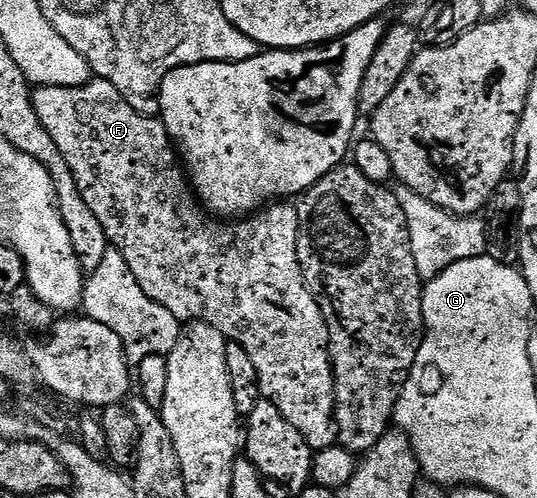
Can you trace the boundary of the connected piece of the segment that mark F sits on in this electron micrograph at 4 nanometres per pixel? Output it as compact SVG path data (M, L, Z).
M101 78L89 80L85 86L38 86L32 90L32 107L38 120L42 120L42 128L46 128L46 132L50 132L50 140L54 140L54 144L58 144L58 152L62 152L62 156L74 176L74 184L78 184L78 192L82 192L82 200L86 200L86 204L90 204L90 212L94 212L94 216L98 216L98 224L102 224L109 243L119 250L126 260L126 264L130 264L130 272L134 272L138 284L142 284L142 292L146 292L146 296L150 296L150 300L162 304L162 308L169 310L174 317L180 319L181 323L205 322L218 328L218 332L222 332L222 336L228 339L229 343L240 345L254 364L256 382L258 387L260 386L261 392L264 393L261 394L263 401L272 402L274 408L278 408L278 412L282 412L282 416L308 441L308 445L312 447L313 451L328 450L337 445L336 385L332 371L332 355L328 348L328 322L324 318L323 305L312 293L309 283L304 281L304 273L298 260L299 209L295 205L272 204L243 220L221 220L219 217L213 216L198 201L189 179L186 177L185 167L178 157L177 147L174 145L172 137L169 136L163 121L156 116L151 118L148 114L139 114L132 106L135 105L125 98L118 88L114 88L114 84Z

